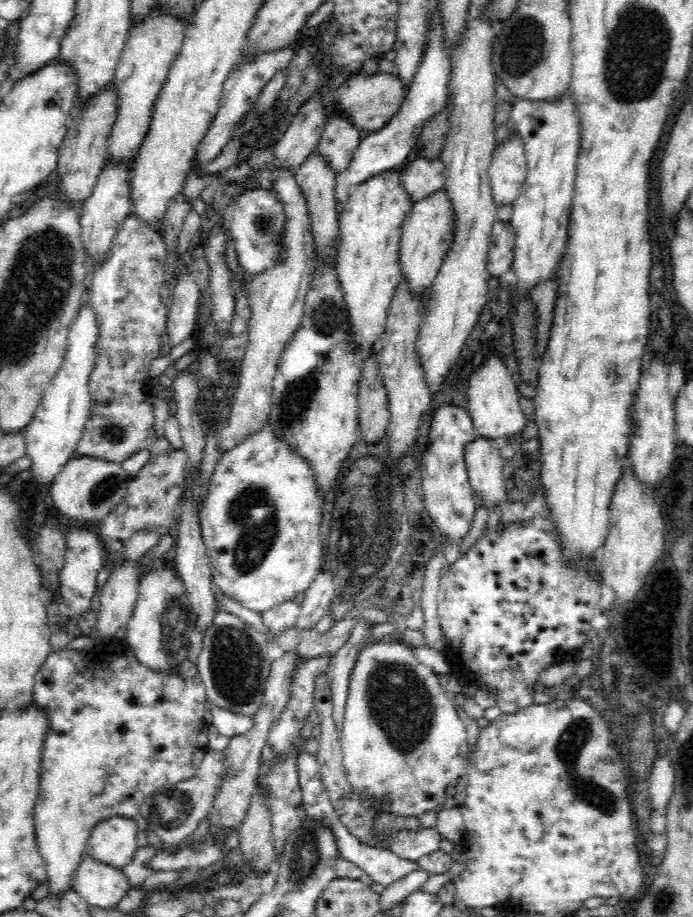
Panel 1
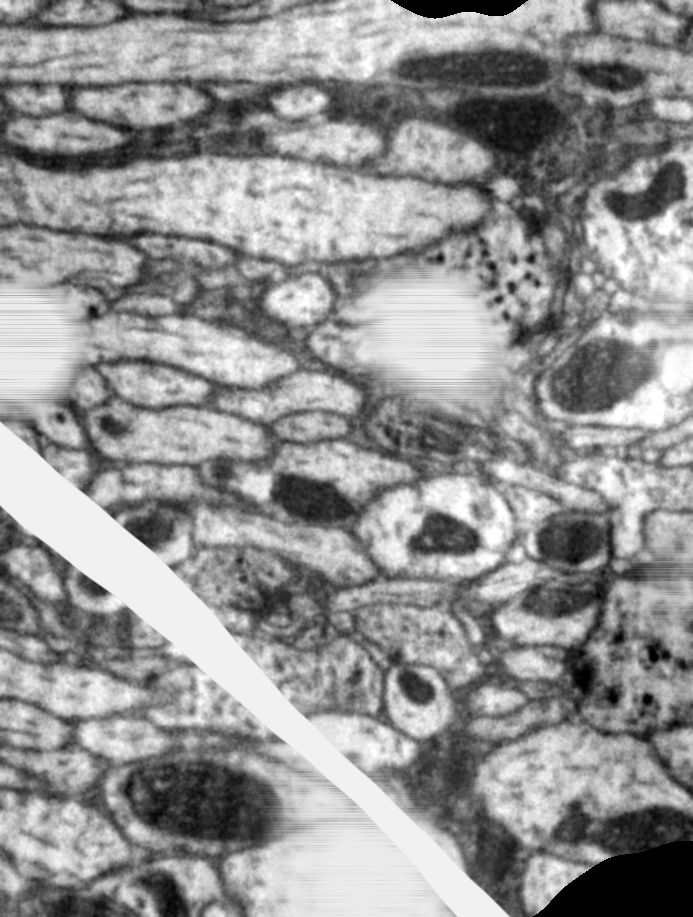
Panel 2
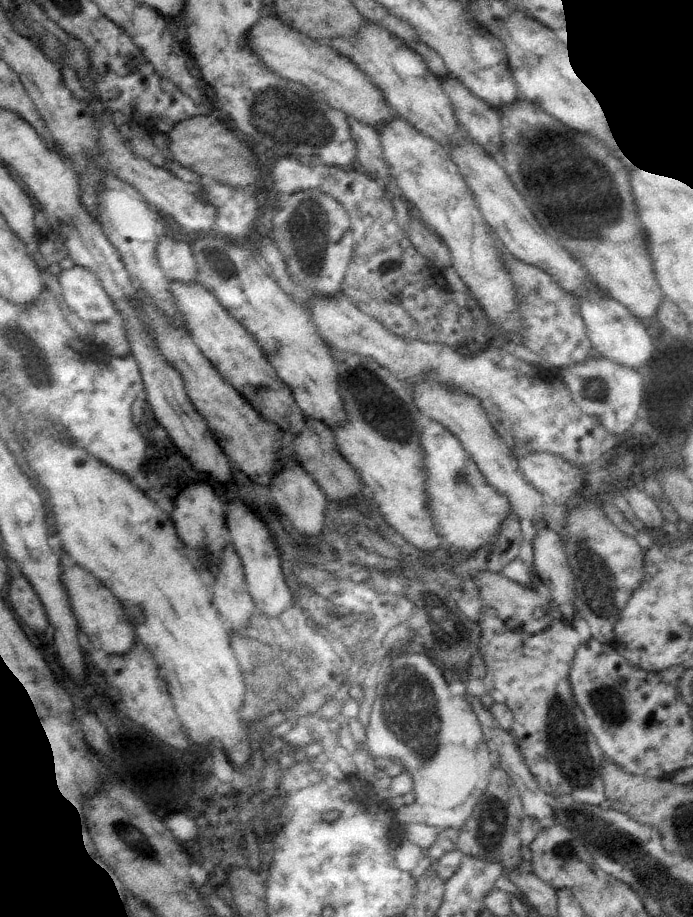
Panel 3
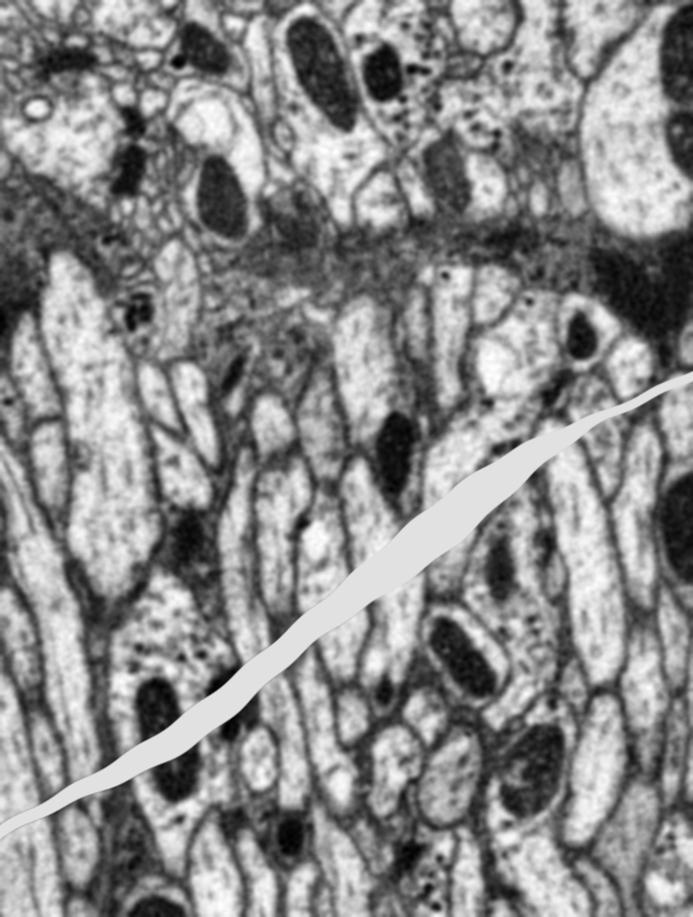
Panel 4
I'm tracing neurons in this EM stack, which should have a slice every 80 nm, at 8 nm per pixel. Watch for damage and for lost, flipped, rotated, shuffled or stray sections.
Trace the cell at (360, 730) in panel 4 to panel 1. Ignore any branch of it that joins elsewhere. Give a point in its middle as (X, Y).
(424, 177)

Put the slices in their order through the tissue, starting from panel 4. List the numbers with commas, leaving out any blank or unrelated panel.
4, 3, 2, 1

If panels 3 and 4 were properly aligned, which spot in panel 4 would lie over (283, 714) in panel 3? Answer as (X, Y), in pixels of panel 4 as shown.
(126, 286)

